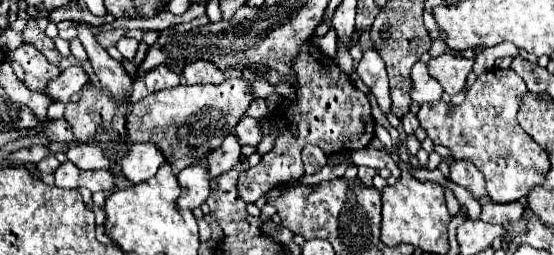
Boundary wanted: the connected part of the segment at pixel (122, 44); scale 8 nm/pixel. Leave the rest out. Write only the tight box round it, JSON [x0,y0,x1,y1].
[115,36,137,58]

